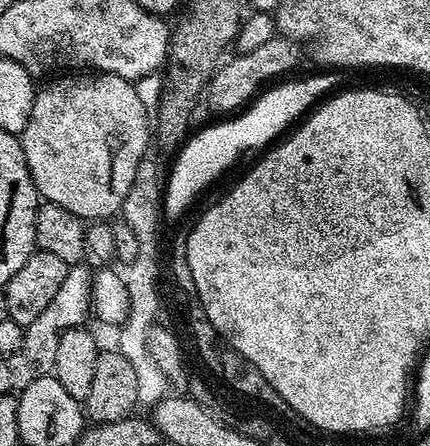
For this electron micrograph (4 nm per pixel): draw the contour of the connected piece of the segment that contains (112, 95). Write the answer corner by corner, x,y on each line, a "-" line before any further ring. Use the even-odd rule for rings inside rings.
96,71
88,75
61,75
45,84
49,83
36,90
27,127
19,134
21,150
38,194
80,219
94,216
93,205
120,207
131,188
136,168
151,147
151,117
136,93
136,84
114,73

